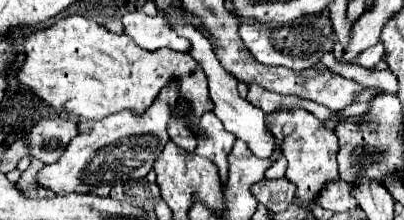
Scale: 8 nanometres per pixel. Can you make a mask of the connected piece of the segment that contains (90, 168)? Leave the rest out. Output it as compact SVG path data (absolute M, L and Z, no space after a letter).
M169 85L167 89L163 89L163 93L159 93L155 105L151 105L151 109L147 109L139 117L135 117L135 113L119 111L101 121L81 121L77 125L79 135L67 145L63 157L53 165L45 165L39 171L37 181L57 195L75 191L97 193L105 197L117 183L125 183L129 179L145 179L153 169L155 159L169 141L167 121L171 117L171 105L175 101L175 85Z

